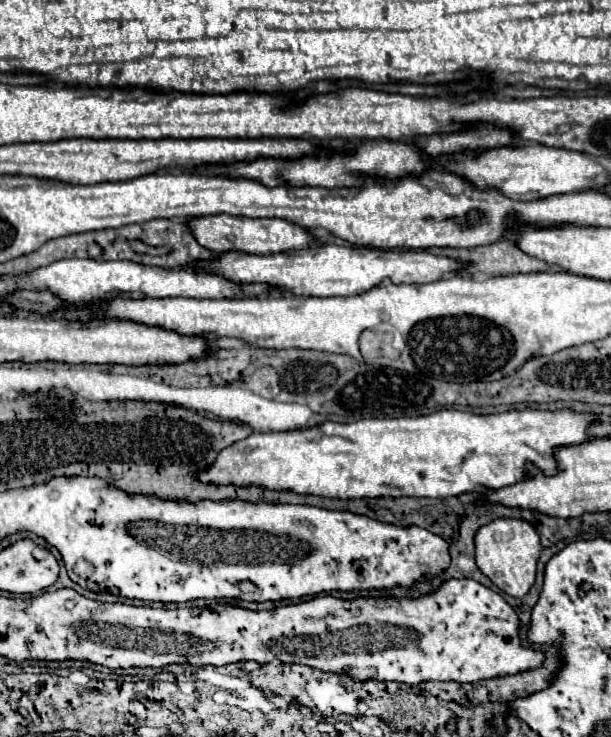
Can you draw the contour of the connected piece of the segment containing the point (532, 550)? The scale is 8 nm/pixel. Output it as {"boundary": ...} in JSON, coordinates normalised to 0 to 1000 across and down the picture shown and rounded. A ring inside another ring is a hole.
{"boundary":[[[810,704],[791,712],[777,723],[777,742],[781,742],[781,769],[797,780],[820,802],[840,810],[859,810],[876,788],[879,758],[885,748],[882,726],[869,710],[856,704]]]}

